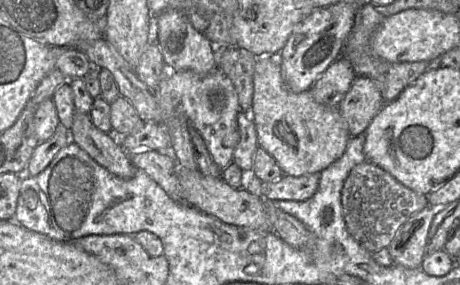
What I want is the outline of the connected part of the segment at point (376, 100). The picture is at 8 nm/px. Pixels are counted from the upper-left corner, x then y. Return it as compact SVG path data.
M357 76L338 109L350 135L357 136L366 131L384 104L378 85L366 76Z

